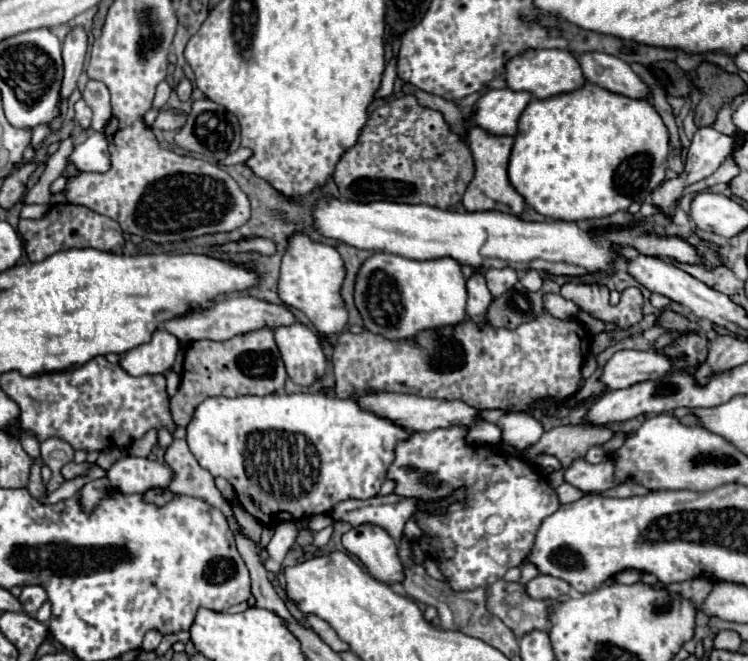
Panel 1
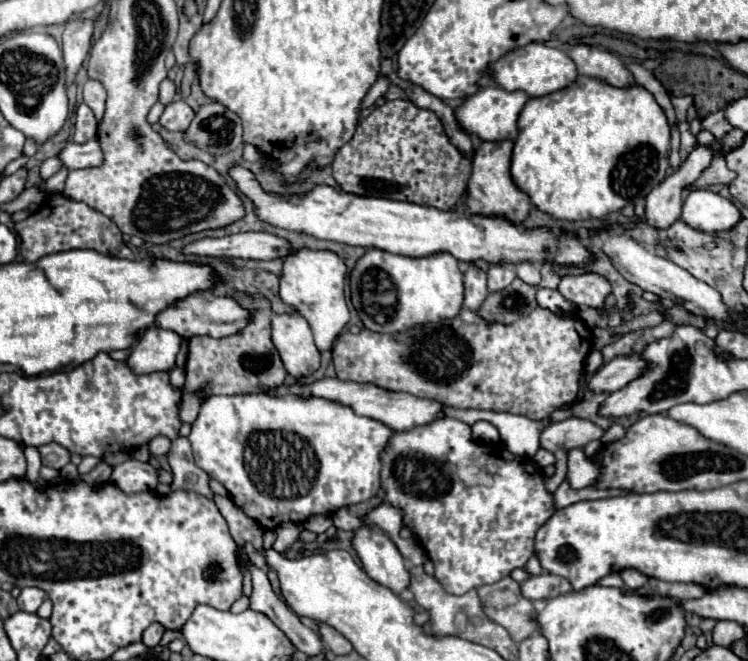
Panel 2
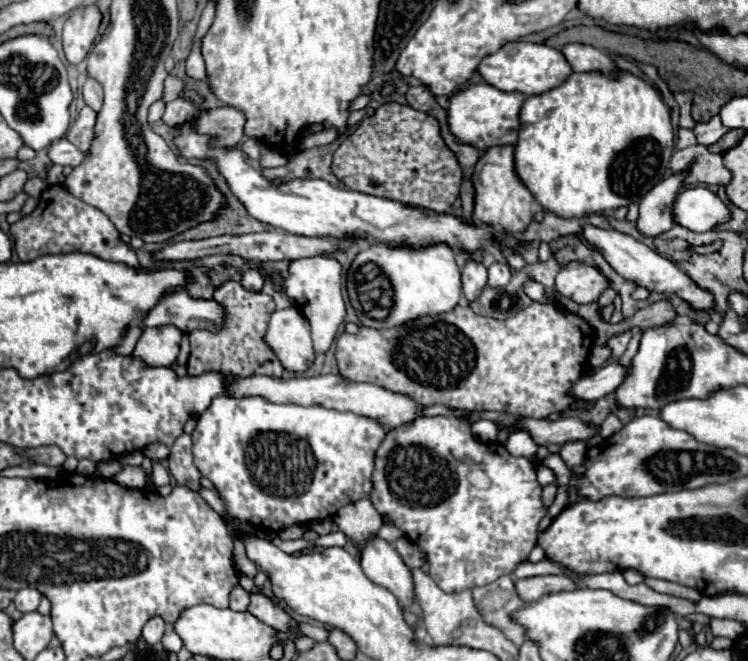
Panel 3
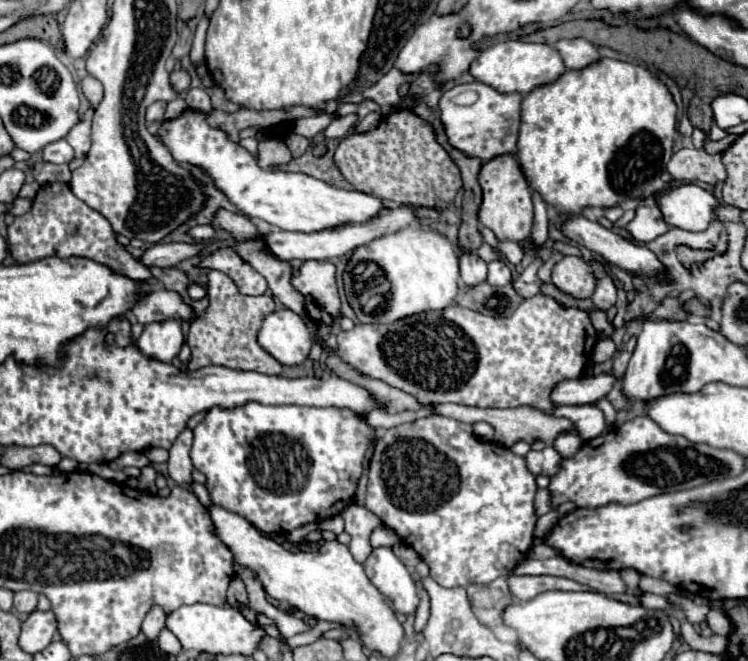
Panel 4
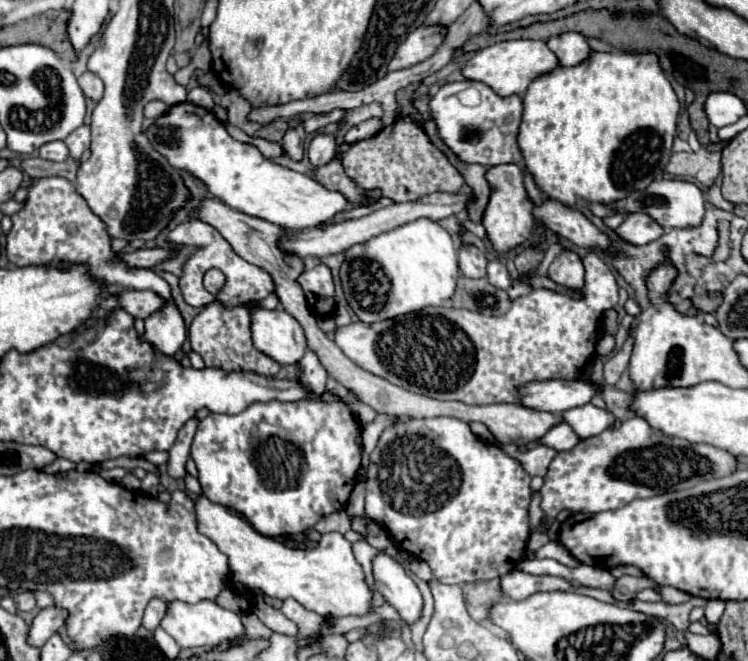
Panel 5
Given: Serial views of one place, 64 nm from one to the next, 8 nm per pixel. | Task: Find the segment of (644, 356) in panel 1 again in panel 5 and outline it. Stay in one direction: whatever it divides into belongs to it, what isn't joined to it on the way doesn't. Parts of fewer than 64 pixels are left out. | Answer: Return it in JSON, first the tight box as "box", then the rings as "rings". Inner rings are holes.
{"box":[518,380,598,414],"rings":[[[542,380],[518,388],[520,406],[538,412],[560,414],[564,410],[584,406],[598,394],[598,384],[590,386],[582,380]]]}

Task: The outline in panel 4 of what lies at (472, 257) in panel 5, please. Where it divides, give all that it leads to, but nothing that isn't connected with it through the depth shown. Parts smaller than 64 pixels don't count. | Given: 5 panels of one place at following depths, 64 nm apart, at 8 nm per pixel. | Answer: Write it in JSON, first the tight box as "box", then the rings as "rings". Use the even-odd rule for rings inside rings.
{"box":[460,252,486,286],"rings":[[[474,252],[462,254],[460,256],[460,276],[462,276],[462,282],[468,286],[484,282],[486,280],[486,262]]]}

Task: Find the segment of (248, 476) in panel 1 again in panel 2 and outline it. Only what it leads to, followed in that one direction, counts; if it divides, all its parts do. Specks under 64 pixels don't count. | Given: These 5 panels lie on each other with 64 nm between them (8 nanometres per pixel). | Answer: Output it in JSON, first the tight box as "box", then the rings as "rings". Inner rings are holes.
{"box":[188,394,392,530],"rings":[[[238,394],[210,396],[202,404],[188,438],[192,442],[196,466],[228,490],[236,508],[258,522],[262,530],[276,530],[286,522],[306,522],[316,514],[332,516],[342,506],[358,504],[376,496],[380,488],[380,452],[388,444],[390,436],[392,430],[378,420],[358,416],[352,408],[322,398]]]}

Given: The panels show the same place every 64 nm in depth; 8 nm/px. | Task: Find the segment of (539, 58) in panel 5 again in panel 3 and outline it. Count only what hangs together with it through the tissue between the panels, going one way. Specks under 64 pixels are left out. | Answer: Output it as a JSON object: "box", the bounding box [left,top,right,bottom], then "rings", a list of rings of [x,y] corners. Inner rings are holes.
{"box":[476,42,572,96],"rings":[[[512,42],[512,44],[504,44],[504,48],[500,48],[498,52],[484,56],[476,72],[484,78],[486,84],[502,92],[522,92],[524,96],[532,96],[562,84],[572,74],[572,68],[564,60],[562,52],[552,46],[534,44],[534,42]]]}

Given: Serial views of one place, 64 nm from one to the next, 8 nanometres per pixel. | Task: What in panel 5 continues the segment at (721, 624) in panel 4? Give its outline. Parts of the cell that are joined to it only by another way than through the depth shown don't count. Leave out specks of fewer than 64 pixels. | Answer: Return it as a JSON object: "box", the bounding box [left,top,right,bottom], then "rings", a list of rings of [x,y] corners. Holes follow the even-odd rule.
{"box":[706,600,724,624],"rings":[[[710,600],[710,602],[706,604],[706,620],[708,620],[710,624],[716,624],[716,622],[720,620],[722,612],[724,612],[724,602],[722,602],[722,600]]]}

